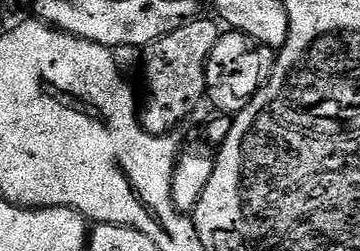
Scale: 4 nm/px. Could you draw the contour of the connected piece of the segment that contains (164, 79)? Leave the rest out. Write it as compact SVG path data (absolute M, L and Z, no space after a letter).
M200 18L181 26L181 30L173 30L173 34L165 34L157 42L153 42L142 53L143 80L147 83L147 93L142 93L141 107L139 108L139 124L154 136L166 136L176 131L175 127L198 106L204 103L207 94L207 63L213 46L217 46L221 35L221 28L214 19Z

